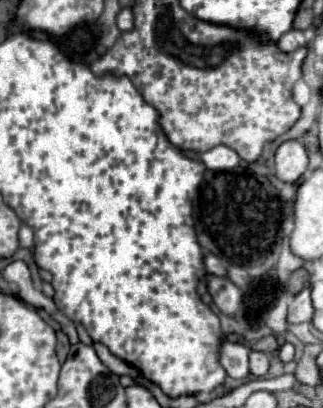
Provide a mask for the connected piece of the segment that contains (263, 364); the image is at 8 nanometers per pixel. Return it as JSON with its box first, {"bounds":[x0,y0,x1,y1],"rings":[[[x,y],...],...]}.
{"bounds":[250,352,270,376],"rings":[[[250,352],[250,374],[264,376],[270,368],[270,354],[266,352]]]}

